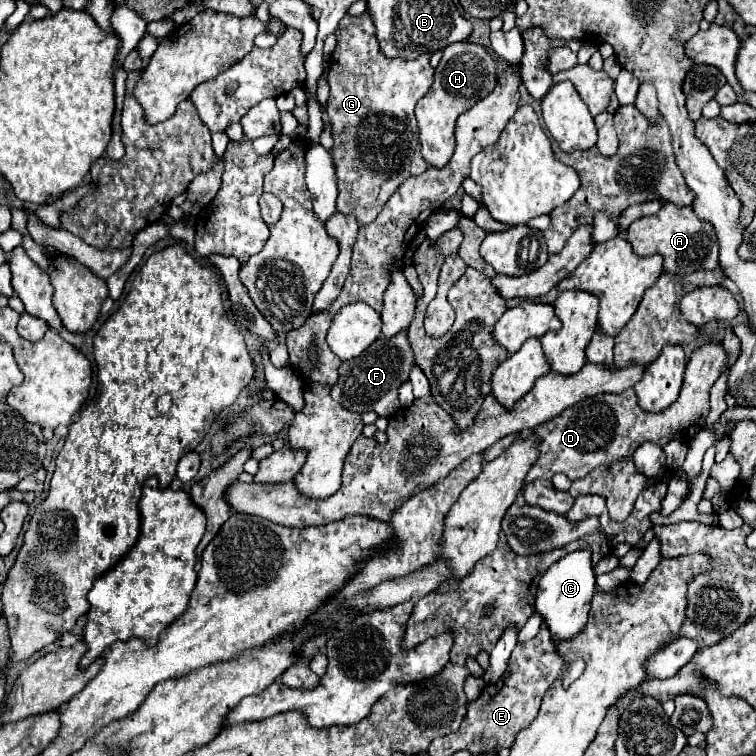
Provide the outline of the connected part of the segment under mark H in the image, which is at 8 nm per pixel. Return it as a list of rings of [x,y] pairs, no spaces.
[[[470,42],[450,44],[440,60],[440,66],[434,74],[434,84],[430,92],[416,104],[416,120],[420,128],[422,156],[430,166],[444,168],[454,154],[454,124],[460,114],[470,110],[474,102],[482,100],[496,86],[496,60],[480,46]]]

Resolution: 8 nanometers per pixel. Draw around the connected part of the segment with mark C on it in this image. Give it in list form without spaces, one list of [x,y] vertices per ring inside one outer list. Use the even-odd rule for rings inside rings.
[[[576,550],[572,554],[566,554],[544,572],[536,592],[536,612],[542,616],[554,640],[568,642],[584,630],[594,592],[596,592],[596,576],[592,568],[590,550]]]

